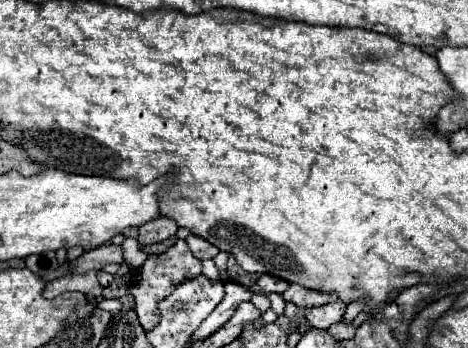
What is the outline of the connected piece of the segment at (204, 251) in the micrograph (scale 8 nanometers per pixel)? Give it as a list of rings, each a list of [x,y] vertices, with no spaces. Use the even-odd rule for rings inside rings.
[[[190,234],[188,238],[186,238],[186,244],[188,244],[188,248],[190,248],[190,252],[198,258],[198,260],[208,260],[208,258],[214,258],[216,254],[218,254],[218,248],[216,246],[212,246],[210,242],[206,242],[206,240],[202,240],[202,238],[198,238],[198,236],[194,236],[194,234]]]

